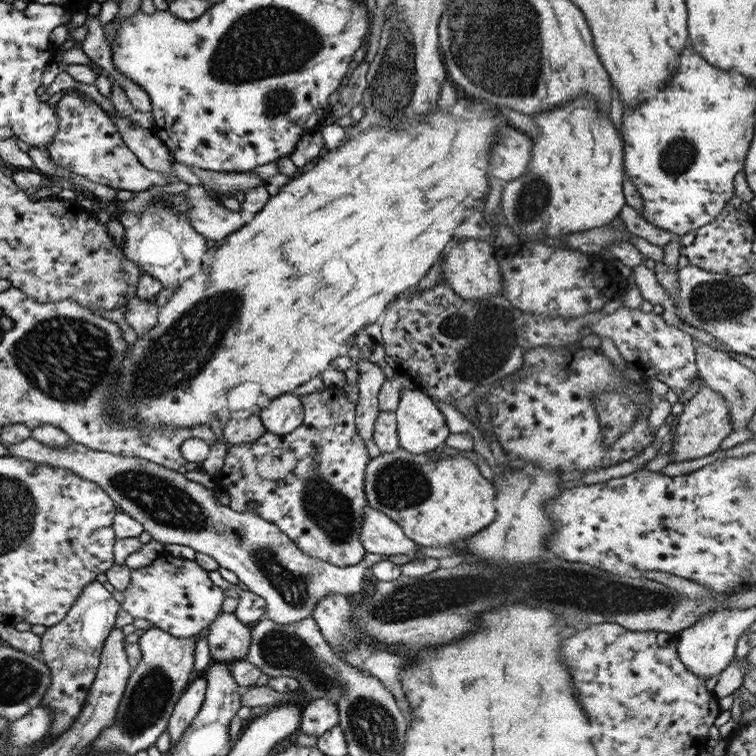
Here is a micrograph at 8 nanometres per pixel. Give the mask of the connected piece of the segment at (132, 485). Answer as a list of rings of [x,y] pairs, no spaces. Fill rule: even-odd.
[[[28,437],[17,444],[1,444],[7,449],[7,455],[13,455],[28,461],[59,467],[75,473],[82,479],[95,483],[104,490],[116,504],[119,511],[128,514],[133,520],[141,524],[143,530],[148,532],[151,539],[163,544],[183,544],[189,546],[194,552],[202,552],[216,559],[218,566],[231,570],[237,576],[239,582],[247,586],[247,591],[257,594],[265,600],[265,613],[262,618],[271,622],[277,622],[281,626],[301,622],[310,617],[312,610],[321,598],[329,594],[357,594],[362,596],[362,577],[365,569],[374,563],[387,560],[401,566],[411,560],[409,556],[379,556],[379,554],[365,553],[359,564],[353,566],[338,567],[323,562],[317,558],[303,554],[273,523],[253,513],[238,513],[227,505],[222,505],[215,499],[211,489],[191,482],[182,474],[173,472],[164,466],[159,466],[137,457],[117,456],[108,452],[91,450],[77,443],[67,444],[65,448],[47,448]]]

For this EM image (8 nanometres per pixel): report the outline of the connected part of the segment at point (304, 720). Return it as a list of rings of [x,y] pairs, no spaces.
[[[318,698],[315,702],[305,703],[298,729],[301,734],[318,737],[338,723],[338,711],[334,703],[328,698]]]

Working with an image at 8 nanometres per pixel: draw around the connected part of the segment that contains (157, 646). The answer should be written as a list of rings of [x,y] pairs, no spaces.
[[[208,626],[190,638],[174,638],[163,630],[150,627],[143,631],[138,639],[141,661],[131,668],[126,688],[123,689],[116,709],[115,722],[99,731],[99,735],[88,744],[89,752],[107,754],[107,752],[125,752],[134,755],[153,745],[157,736],[166,729],[173,706],[187,684],[194,679],[192,666],[195,639],[206,637]]]

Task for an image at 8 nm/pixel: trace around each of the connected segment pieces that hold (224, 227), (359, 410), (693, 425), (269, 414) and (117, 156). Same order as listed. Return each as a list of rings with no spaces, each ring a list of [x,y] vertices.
[[[189,185],[189,188],[185,192],[184,202],[189,205],[185,215],[187,215],[190,226],[195,232],[201,234],[202,238],[212,243],[226,238],[229,234],[235,233],[241,226],[244,226],[244,223],[241,220],[239,211],[230,211],[221,205],[219,201],[211,199],[206,193],[206,190],[202,186]]]
[[[359,358],[355,360],[358,372],[357,381],[354,384],[358,390],[358,399],[354,404],[354,422],[356,434],[364,443],[372,440],[373,422],[379,412],[378,390],[385,376],[379,366]]]
[[[704,383],[699,386],[694,396],[676,410],[674,422],[677,427],[671,440],[673,442],[670,450],[671,457],[669,457],[671,463],[713,454],[719,450],[722,440],[731,432],[731,416],[729,416],[729,408],[725,404],[725,398],[711,390],[709,386],[705,386]]]
[[[283,393],[270,400],[257,415],[266,432],[283,435],[301,425],[303,411],[297,397]]]
[[[70,89],[53,99],[57,115],[57,132],[45,146],[50,158],[72,174],[115,191],[139,192],[154,186],[172,184],[173,179],[164,178],[159,172],[145,169],[135,155],[125,146],[109,116],[93,100],[80,90]]]

